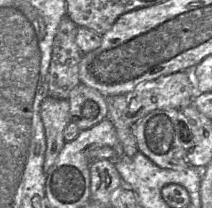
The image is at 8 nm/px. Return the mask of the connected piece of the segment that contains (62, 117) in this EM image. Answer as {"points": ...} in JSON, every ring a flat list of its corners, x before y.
{"points":[[47,95,41,102,41,119,46,136,43,170,47,173,65,144,64,129,71,121,68,100]]}

